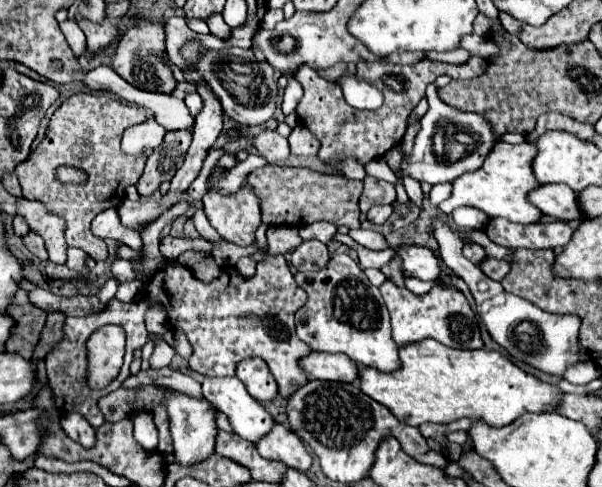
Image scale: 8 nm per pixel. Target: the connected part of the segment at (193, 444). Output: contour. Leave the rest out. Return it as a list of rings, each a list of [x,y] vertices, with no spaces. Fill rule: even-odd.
[[[147,385],[143,387],[143,391],[139,393],[139,399],[135,403],[135,411],[151,411],[151,407],[155,403],[165,403],[167,405],[167,413],[169,413],[169,427],[171,427],[171,437],[173,437],[173,447],[175,447],[175,455],[177,455],[177,465],[181,467],[189,467],[193,463],[203,461],[205,457],[209,457],[213,453],[213,445],[215,445],[215,433],[217,433],[217,425],[215,425],[215,415],[211,411],[211,405],[205,399],[193,399],[185,393],[173,393],[173,395],[165,395],[159,387],[155,385]]]

